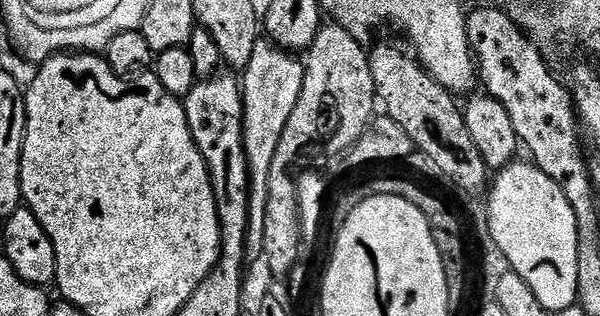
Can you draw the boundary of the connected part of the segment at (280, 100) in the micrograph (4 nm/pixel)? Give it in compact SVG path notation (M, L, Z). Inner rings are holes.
M259 40L251 60L240 75L241 99L243 100L243 148L249 165L249 230L245 233L246 255L264 255L263 228L267 220L267 183L271 173L271 160L279 149L279 139L295 104L299 92L303 92L305 63L290 51L268 40Z

